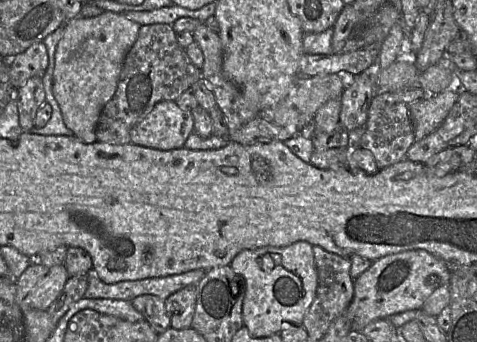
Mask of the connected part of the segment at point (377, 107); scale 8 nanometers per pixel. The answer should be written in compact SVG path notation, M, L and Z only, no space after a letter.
M377 92L369 106L368 117L358 145L373 154L381 169L406 159L406 153L414 141L416 139L409 105L399 100L395 93Z

